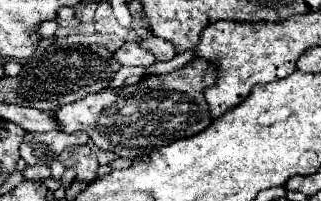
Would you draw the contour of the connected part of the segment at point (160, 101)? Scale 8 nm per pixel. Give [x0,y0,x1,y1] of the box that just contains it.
[54,60,214,158]

